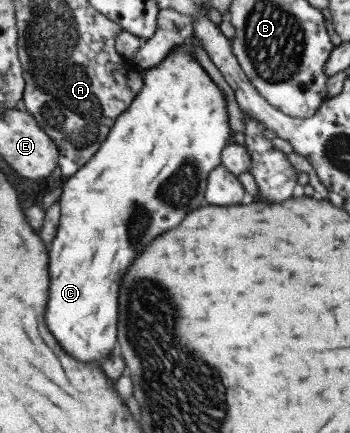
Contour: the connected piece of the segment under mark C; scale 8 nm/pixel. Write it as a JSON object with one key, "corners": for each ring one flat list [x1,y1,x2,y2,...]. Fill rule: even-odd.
{"corners":[[178,45,174,46,164,60,156,66,150,68,148,72,142,74,144,87,139,92,138,97,134,98,133,104,128,110,117,119,112,126,106,140,102,142,100,149,94,154,94,157,88,161,80,170,77,170,72,176,67,177,67,181,62,186,62,194,60,196,60,221,56,236,50,246,50,302,46,308,46,324,50,328,50,332,58,338,58,342,62,344,62,348,66,348,74,358,82,360,82,362,94,362,100,360,102,356,108,356,112,352,112,346,116,342,116,322,118,322,118,294,120,294,120,284,122,278,126,274,126,270,130,268,130,264,134,262,134,258,138,254,144,252,144,248,156,240,160,234,164,234,166,230,178,226,188,210,196,210,204,198,208,175,216,166,221,165,221,155,225,150,225,146,233,140,233,132,229,128,228,114,226,112,225,94,216,83,208,76,206,70,200,65,193,54,188,54,184,50,178,50],[164,186,160,190,160,200,162,200,162,208,158,214,154,214,154,188]]}

